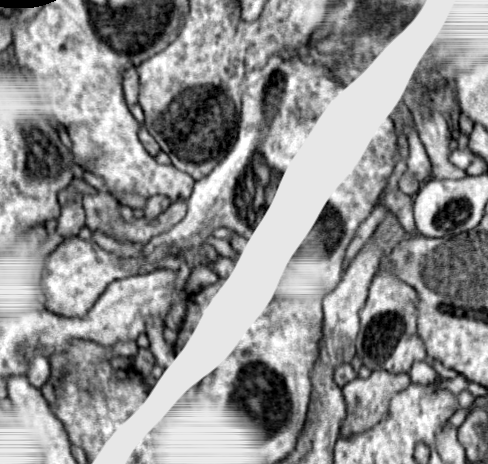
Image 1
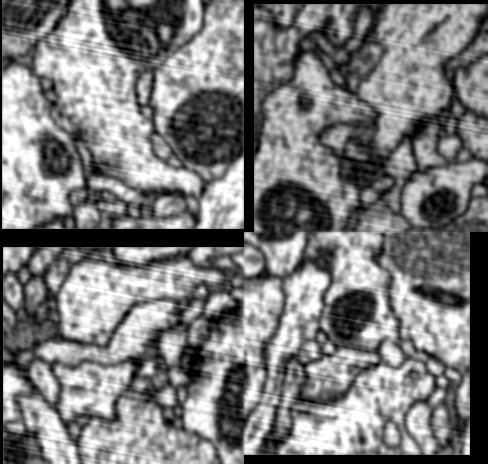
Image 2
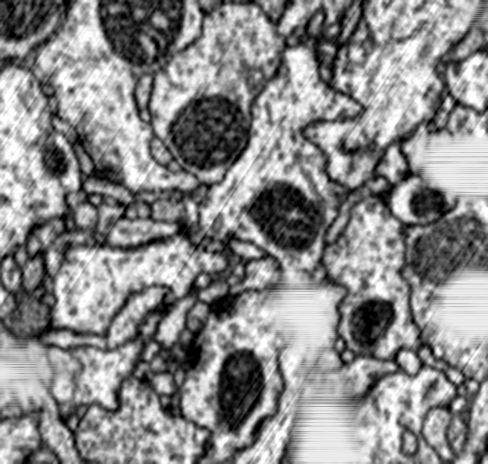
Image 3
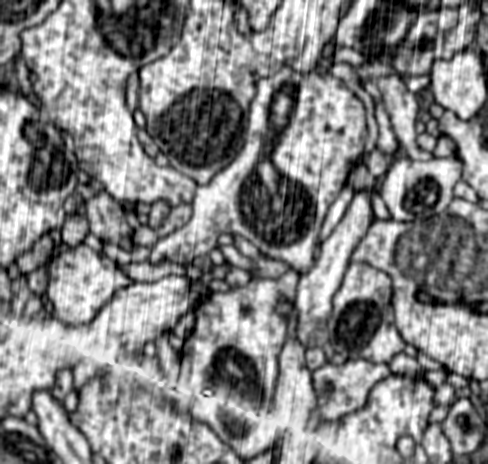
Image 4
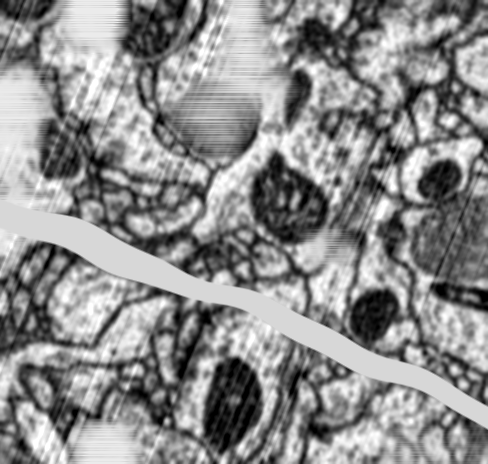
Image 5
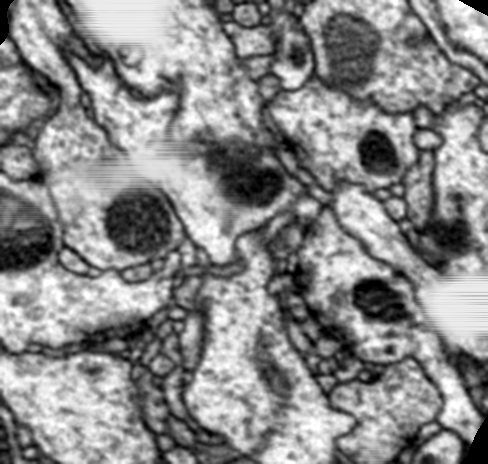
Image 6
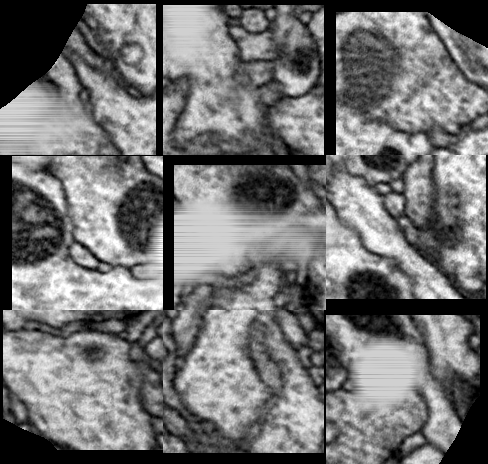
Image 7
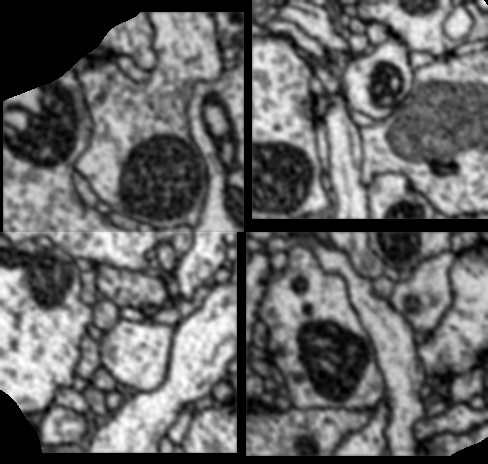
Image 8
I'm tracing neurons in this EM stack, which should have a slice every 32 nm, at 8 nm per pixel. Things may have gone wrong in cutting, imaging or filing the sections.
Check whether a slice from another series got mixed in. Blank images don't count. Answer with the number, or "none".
none

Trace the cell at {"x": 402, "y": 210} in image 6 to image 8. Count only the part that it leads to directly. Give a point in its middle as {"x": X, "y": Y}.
{"x": 384, "y": 286}

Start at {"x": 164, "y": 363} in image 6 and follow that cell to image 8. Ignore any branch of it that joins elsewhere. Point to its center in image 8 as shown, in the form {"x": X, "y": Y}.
{"x": 107, "y": 314}

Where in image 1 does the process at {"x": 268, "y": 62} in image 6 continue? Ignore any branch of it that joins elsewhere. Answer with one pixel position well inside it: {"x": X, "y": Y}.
{"x": 419, "y": 165}

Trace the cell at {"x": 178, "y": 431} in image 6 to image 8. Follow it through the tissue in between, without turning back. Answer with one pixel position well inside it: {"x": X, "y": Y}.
{"x": 97, "y": 399}

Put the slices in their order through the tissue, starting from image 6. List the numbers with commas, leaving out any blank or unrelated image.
6, 7, 3, 2, 5, 1, 4, 8

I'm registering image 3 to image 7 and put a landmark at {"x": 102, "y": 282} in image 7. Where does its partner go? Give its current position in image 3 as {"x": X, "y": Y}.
{"x": 130, "y": 119}

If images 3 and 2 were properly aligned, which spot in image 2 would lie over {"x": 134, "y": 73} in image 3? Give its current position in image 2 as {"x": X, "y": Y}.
{"x": 135, "y": 69}

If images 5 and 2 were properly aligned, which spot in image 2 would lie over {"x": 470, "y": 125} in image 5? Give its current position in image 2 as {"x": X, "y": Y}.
{"x": 469, "y": 151}

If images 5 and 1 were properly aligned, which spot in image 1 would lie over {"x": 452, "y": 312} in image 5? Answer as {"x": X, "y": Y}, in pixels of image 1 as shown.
{"x": 459, "y": 328}

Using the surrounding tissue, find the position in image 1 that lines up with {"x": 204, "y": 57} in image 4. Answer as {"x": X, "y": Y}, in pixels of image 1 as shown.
{"x": 200, "y": 53}

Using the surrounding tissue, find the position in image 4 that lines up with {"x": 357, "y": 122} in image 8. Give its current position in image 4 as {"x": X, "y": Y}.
{"x": 378, "y": 209}

